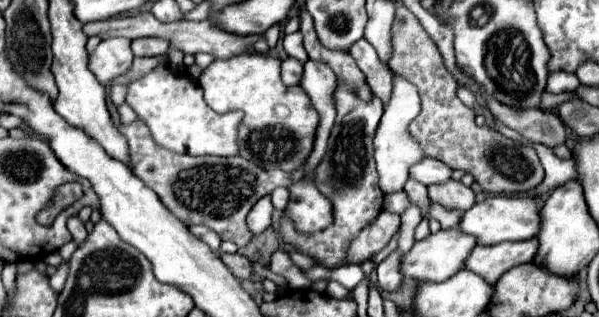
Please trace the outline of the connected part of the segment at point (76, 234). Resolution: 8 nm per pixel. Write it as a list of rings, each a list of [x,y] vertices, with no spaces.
[[[70,216],[70,218],[68,218],[68,230],[70,230],[72,240],[74,240],[76,244],[82,244],[82,242],[86,240],[86,236],[88,236],[88,230],[86,230],[84,222],[82,222],[78,216]]]

